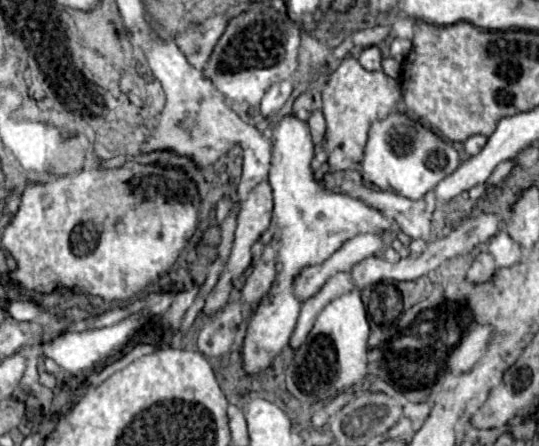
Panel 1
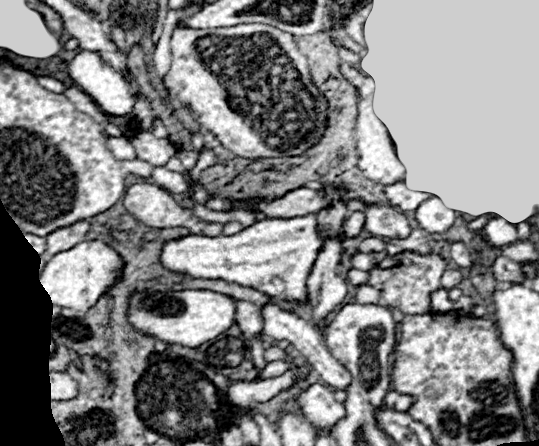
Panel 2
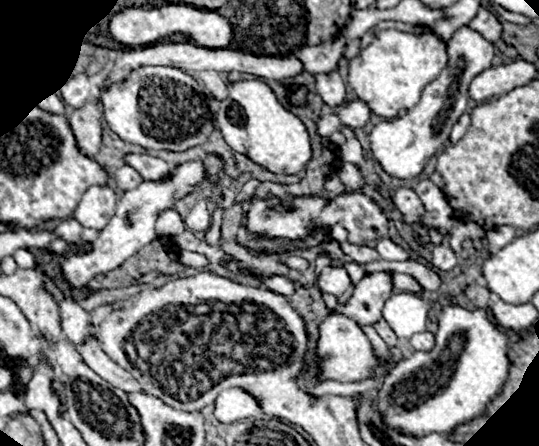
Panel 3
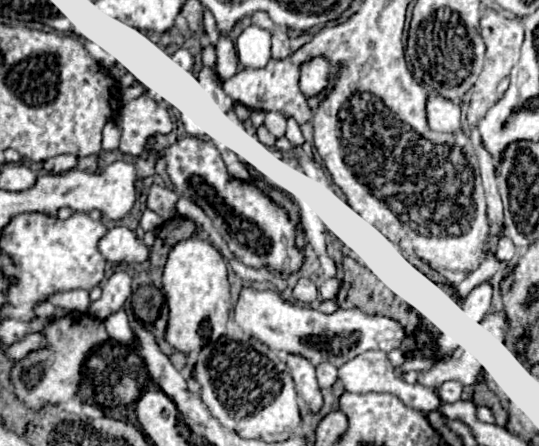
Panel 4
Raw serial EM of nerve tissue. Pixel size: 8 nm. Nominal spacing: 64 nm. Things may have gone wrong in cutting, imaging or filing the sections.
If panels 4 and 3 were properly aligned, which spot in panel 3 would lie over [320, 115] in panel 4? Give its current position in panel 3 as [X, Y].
[310, 323]

